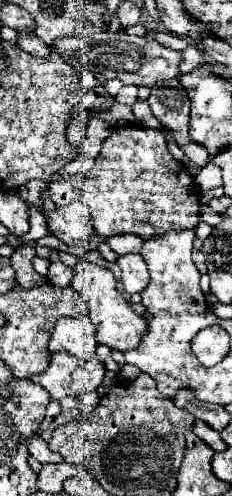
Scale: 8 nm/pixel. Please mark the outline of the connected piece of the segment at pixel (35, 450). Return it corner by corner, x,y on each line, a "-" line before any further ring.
38,436
28,438
28,452
30,452
32,458
36,458
36,460
42,462
42,464
50,464
50,462
52,462
52,464
58,464
58,462
64,462
62,456
56,454
56,452
52,452
52,450
48,448
48,444
46,444
42,438
38,438

